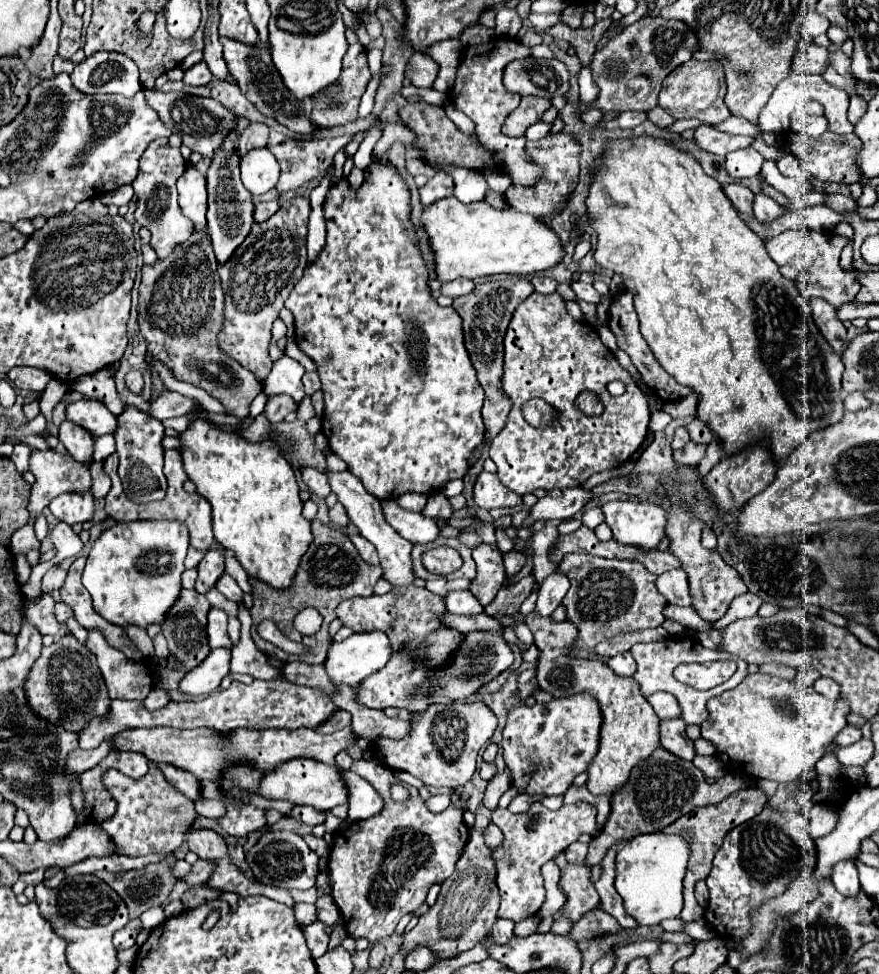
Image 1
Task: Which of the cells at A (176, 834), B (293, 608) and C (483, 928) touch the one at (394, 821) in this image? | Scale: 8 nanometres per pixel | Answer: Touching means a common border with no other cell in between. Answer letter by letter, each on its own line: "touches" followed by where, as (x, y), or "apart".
A: apart
B: apart
C: touches (459, 858)

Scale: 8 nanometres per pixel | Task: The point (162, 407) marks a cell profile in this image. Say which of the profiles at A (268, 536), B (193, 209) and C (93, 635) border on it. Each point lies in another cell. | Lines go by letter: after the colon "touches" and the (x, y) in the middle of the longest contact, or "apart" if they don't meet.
A: touches (192, 409)
B: apart
C: apart

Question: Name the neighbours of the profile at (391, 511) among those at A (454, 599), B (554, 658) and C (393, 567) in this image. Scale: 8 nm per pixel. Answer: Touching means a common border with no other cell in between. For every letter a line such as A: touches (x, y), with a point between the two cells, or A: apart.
A: apart
B: apart
C: touches (394, 528)

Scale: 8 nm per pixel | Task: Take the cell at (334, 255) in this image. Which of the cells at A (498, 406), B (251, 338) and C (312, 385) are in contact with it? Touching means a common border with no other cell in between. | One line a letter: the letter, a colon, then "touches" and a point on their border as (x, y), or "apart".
A: touches (474, 370)
B: touches (295, 284)
C: touches (319, 379)

